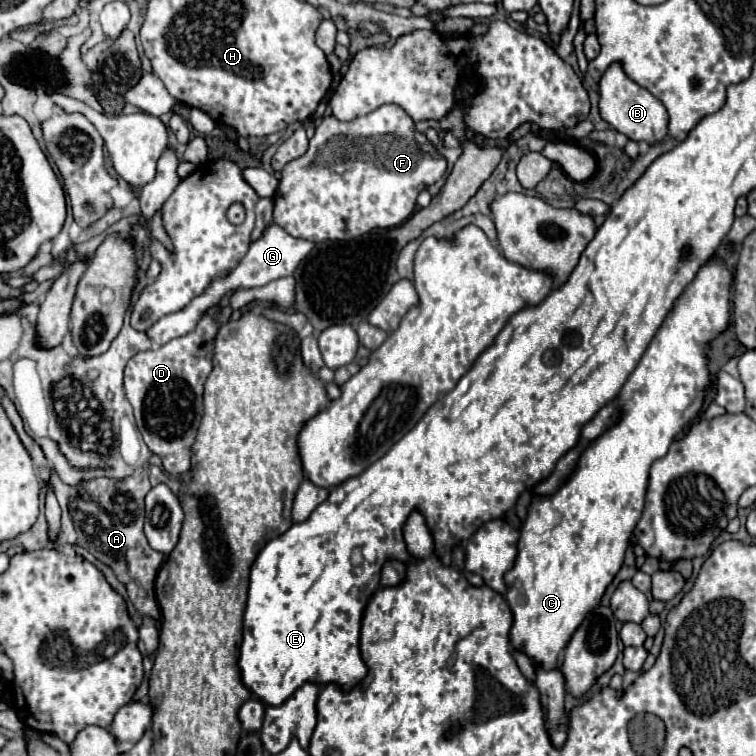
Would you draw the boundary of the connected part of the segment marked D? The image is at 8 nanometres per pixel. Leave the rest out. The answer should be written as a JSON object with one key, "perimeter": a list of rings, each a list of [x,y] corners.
{"perimeter":[[[225,306],[217,316],[205,314],[197,328],[181,338],[175,338],[159,350],[135,354],[125,368],[125,392],[135,410],[137,426],[149,450],[163,460],[163,470],[171,476],[181,476],[189,470],[191,446],[195,442],[203,414],[203,376],[213,370],[213,348],[219,326],[231,318],[231,306]]]}

